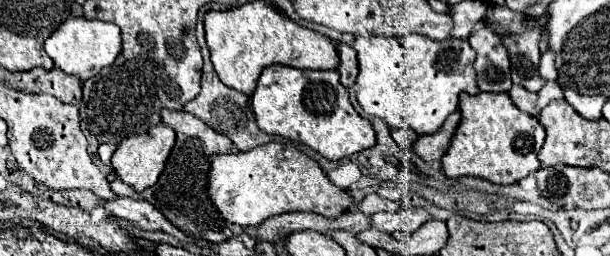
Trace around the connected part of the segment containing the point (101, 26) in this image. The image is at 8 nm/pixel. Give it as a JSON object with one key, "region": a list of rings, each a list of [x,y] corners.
{"region":[[[70,17],[64,21],[44,43],[44,51],[52,57],[54,65],[68,75],[76,75],[86,81],[98,75],[104,67],[114,63],[120,53],[120,27],[106,21],[86,19],[86,17]]]}

